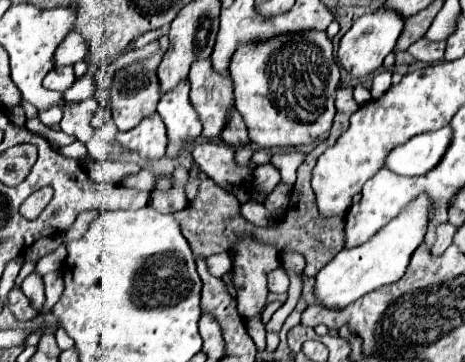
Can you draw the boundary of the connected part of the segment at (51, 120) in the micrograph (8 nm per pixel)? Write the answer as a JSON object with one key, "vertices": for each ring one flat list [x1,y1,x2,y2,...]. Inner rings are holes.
{"vertices":[[56,105,56,107,52,107,52,109,48,109,48,111,42,111,40,113,40,121,44,123,44,125,58,125,60,123,60,119,62,119,62,115,64,115,64,111,68,109,70,105]]}

